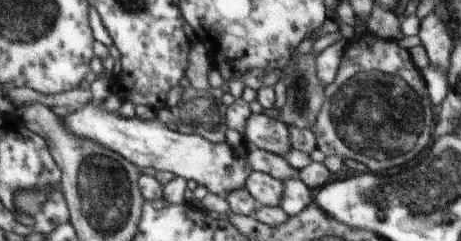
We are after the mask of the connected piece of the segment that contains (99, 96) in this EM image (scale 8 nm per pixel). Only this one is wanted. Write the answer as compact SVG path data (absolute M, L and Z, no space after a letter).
M111 71L98 75L92 86L86 87L91 95L89 102L81 110L60 118L72 133L118 152L140 169L154 167L156 171L170 171L187 181L193 179L198 185L204 185L208 191L223 198L245 187L252 169L247 158L238 155L230 145L213 145L201 135L172 131L165 125L165 121L161 123L158 119L143 121L136 116L128 119L121 117L118 112L104 111L100 104L110 95L111 75Z

